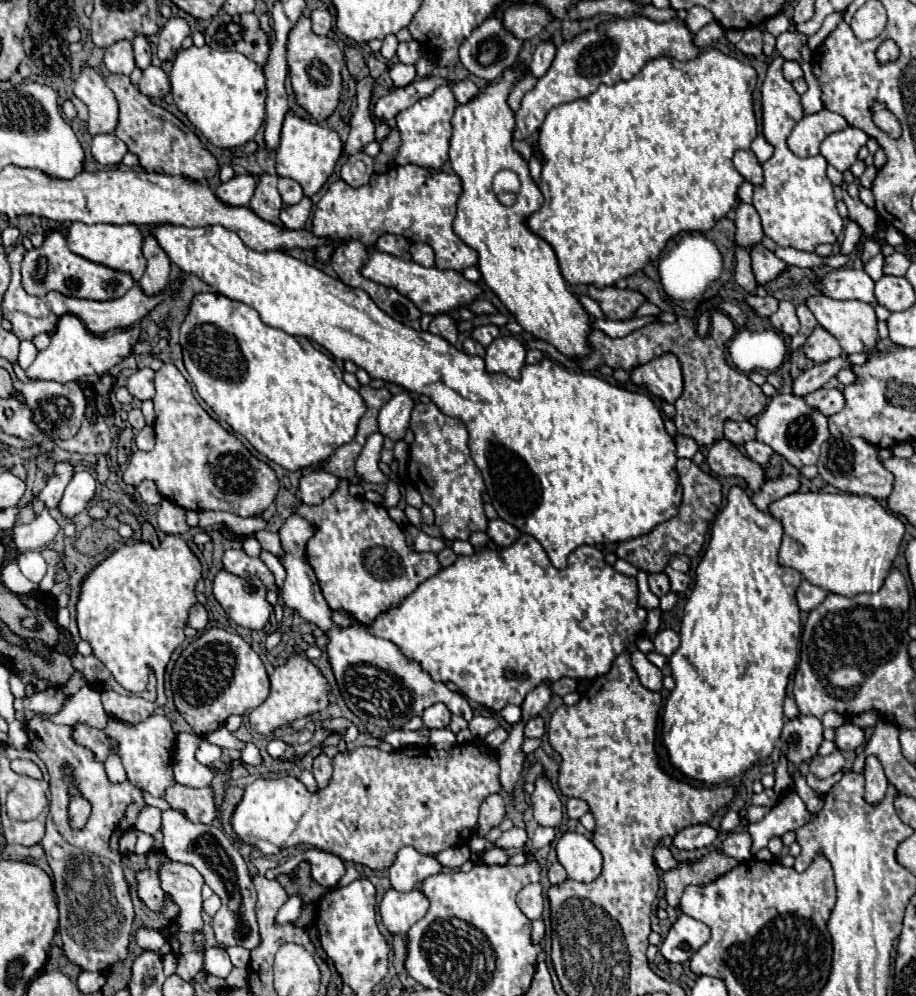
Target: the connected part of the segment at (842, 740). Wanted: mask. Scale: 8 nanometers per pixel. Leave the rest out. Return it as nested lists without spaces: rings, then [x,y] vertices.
[[[846,723],[842,727],[836,729],[836,737],[834,737],[834,745],[840,751],[850,751],[850,749],[858,749],[860,745],[864,745],[866,735],[860,727],[854,727],[852,723]]]

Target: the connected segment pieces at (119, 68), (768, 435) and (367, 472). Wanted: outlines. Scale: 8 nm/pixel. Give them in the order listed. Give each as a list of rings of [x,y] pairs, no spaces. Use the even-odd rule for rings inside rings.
[[[118,41],[104,51],[104,65],[110,73],[130,75],[134,65],[134,53],[130,41]]]
[[[776,395],[770,399],[768,407],[758,415],[756,421],[756,439],[770,445],[774,453],[782,455],[790,465],[804,467],[804,465],[816,465],[820,455],[820,445],[830,437],[828,433],[828,421],[826,417],[808,407],[804,399],[796,395]]]
[[[380,432],[370,435],[362,453],[356,459],[356,473],[368,483],[384,483],[384,485],[388,483],[388,477],[378,469],[382,443],[384,443],[384,437]]]

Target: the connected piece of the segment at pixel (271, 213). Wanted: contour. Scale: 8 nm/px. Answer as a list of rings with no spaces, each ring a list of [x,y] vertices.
[[[268,173],[260,175],[258,185],[256,185],[256,191],[254,191],[252,199],[250,199],[250,209],[258,217],[262,217],[262,219],[266,219],[270,223],[282,225],[278,221],[282,199],[280,199],[280,193],[276,189],[276,183],[278,183],[278,175],[268,175]]]

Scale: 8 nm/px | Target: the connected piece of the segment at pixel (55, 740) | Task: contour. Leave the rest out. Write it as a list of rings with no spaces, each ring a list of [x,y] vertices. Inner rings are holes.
[[[36,717],[28,723],[30,749],[44,761],[48,775],[50,775],[52,799],[50,799],[50,811],[48,811],[48,819],[46,819],[46,835],[42,839],[42,847],[44,847],[46,861],[48,861],[52,875],[54,875],[54,893],[56,893],[58,911],[60,911],[60,935],[64,941],[62,949],[64,949],[66,957],[72,963],[78,963],[86,971],[104,971],[104,969],[108,971],[114,963],[126,959],[130,933],[132,933],[132,921],[134,921],[134,907],[132,907],[132,899],[128,893],[128,883],[126,883],[122,867],[120,867],[118,841],[120,841],[120,835],[126,833],[126,829],[134,827],[138,811],[144,805],[144,799],[142,799],[142,791],[136,789],[128,781],[124,781],[120,785],[110,783],[106,777],[104,765],[94,761],[92,753],[86,747],[76,745],[70,737],[70,731],[72,731],[72,727],[68,727],[68,725],[54,725],[50,721],[42,721],[40,717]],[[62,763],[72,765],[78,787],[82,789],[84,797],[92,803],[90,821],[86,825],[86,829],[82,829],[82,831],[74,831],[68,823],[70,777],[62,775]]]

